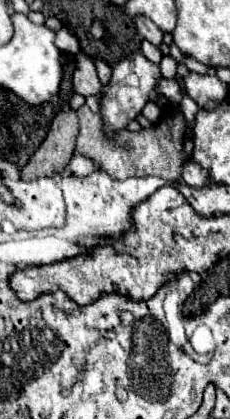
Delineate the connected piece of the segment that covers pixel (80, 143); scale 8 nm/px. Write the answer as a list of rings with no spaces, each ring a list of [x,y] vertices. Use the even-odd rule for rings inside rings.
[[[82,105],[78,111],[78,123],[80,123],[80,135],[76,139],[76,153],[92,159],[98,169],[106,171],[112,179],[128,179],[128,177],[148,177],[158,175],[166,179],[168,183],[178,183],[184,157],[182,157],[182,145],[184,145],[184,119],[176,117],[172,113],[170,119],[162,119],[158,125],[150,129],[142,129],[140,133],[120,131],[116,133],[114,141],[106,141],[102,133],[102,119],[98,113],[92,113],[86,105]]]

